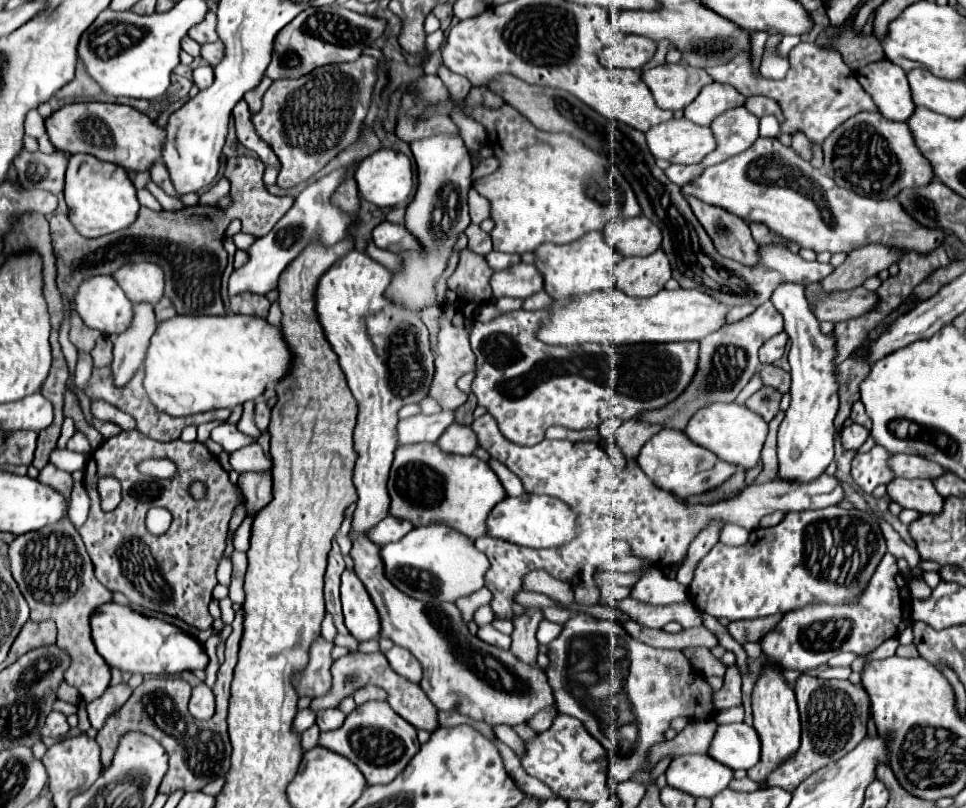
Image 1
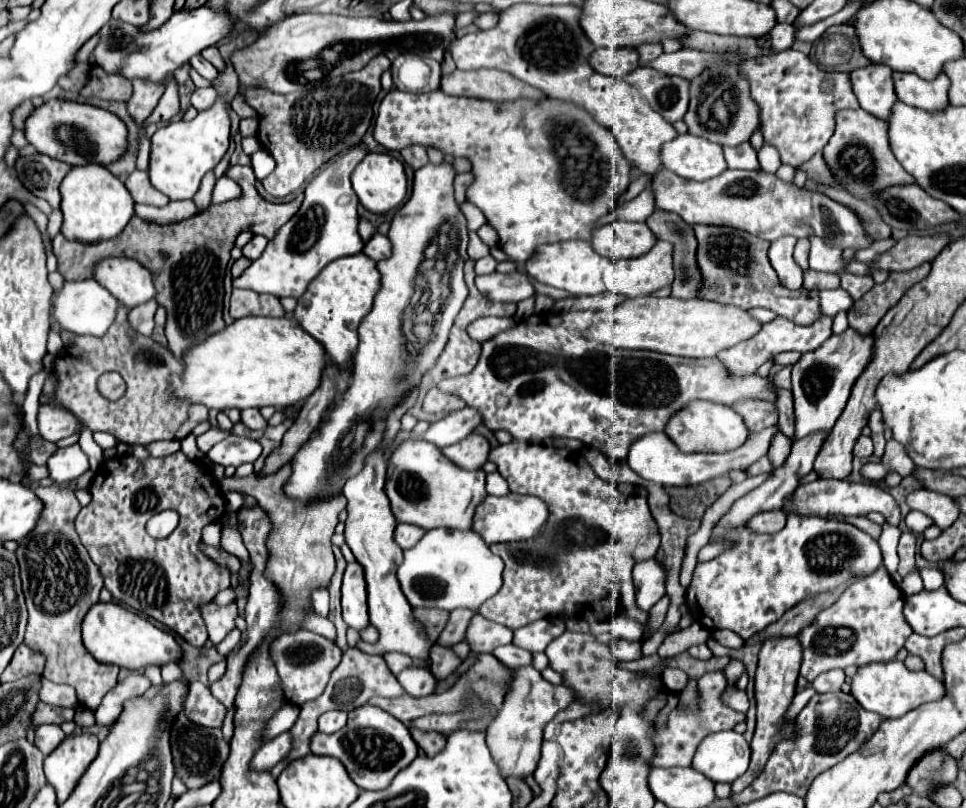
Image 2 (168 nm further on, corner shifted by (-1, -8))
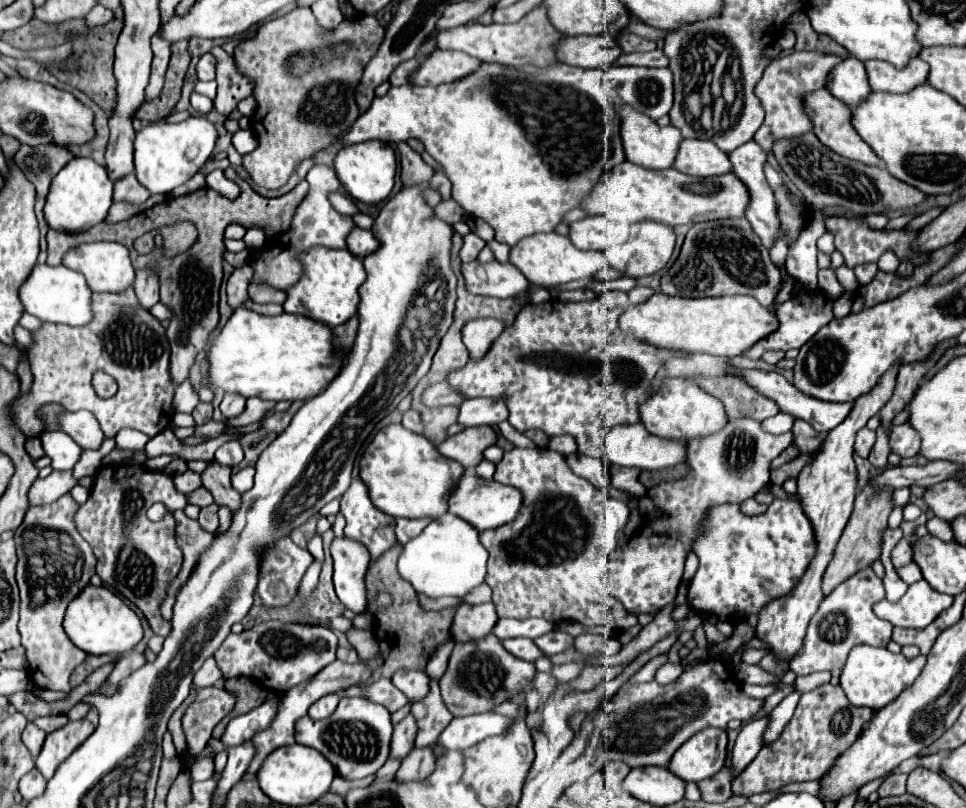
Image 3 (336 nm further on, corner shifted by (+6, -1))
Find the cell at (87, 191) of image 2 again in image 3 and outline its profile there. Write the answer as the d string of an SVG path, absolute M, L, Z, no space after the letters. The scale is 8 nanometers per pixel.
M74 158L70 160L52 180L52 186L46 196L44 218L50 228L62 232L82 232L100 224L108 208L112 206L112 180L104 166L96 164L92 158Z

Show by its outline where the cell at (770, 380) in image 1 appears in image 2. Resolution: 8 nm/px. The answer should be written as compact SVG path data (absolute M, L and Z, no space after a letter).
M779 389L779 397L773 401L779 411L779 429L791 439L793 435L793 395L789 389Z

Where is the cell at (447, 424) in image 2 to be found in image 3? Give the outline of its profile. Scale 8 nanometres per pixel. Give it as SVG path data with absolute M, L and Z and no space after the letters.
M472 398L472 400L466 400L460 408L460 414L458 414L458 422L462 426L496 426L500 422L504 422L508 418L508 408L504 406L504 398Z

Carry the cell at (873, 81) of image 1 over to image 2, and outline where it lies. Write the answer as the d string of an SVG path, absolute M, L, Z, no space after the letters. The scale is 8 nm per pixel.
M877 63L851 71L851 83L859 105L879 119L887 119L891 115L893 105L899 101L899 97L895 97L891 73L893 69L887 69L887 65Z

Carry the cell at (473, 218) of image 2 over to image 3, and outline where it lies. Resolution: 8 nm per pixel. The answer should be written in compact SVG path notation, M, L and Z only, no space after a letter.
M452 198L446 200L446 202L440 202L440 204L434 208L434 214L440 216L440 218L442 218L444 222L448 222L448 224L456 224L456 222L460 222L460 220L466 218L466 212L460 210L460 206L456 206L456 202L454 202Z

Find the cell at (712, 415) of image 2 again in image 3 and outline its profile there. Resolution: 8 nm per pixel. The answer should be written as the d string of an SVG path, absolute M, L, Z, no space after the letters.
M666 378L660 384L660 390L638 406L638 414L640 414L640 422L646 426L648 432L674 440L708 436L724 428L724 424L728 422L722 402L706 394L694 382L688 382L686 378Z

